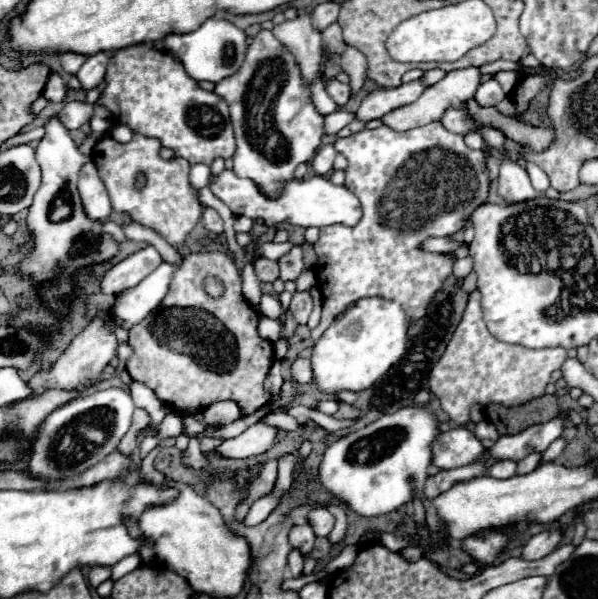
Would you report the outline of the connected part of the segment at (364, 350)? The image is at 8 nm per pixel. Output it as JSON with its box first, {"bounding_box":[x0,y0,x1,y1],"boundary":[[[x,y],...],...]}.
{"bounding_box":[311,296,407,396],"boundary":[[[373,296],[351,304],[313,346],[311,362],[317,388],[331,396],[339,390],[361,392],[371,388],[405,354],[407,328],[405,310],[395,300]]]}

